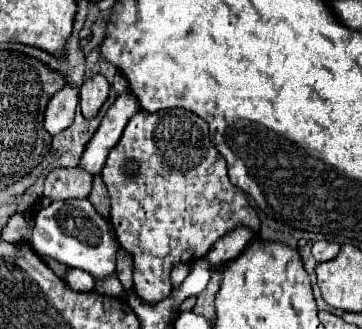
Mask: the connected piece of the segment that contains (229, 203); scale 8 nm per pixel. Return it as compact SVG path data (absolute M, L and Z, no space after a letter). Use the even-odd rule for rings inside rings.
M181 107L163 109L157 113L147 113L143 109L137 111L129 119L117 147L111 149L107 163L101 171L101 177L111 197L111 223L115 227L117 241L127 253L133 255L133 263L135 263L133 291L139 299L143 299L149 305L159 303L171 295L173 289L171 289L169 273L173 265L191 263L195 259L205 257L209 249L213 247L213 243L219 237L223 237L223 233L229 233L237 225L247 225L255 231L255 235L259 233L257 209L249 205L247 195L239 187L231 185L225 157L213 147L207 121L203 121L193 111L187 111ZM135 157L139 167L135 173L127 173L125 165L133 161Z

